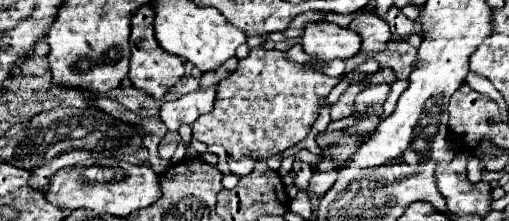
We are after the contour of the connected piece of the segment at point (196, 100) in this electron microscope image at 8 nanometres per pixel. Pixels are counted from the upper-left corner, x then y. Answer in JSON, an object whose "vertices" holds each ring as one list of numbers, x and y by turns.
{"vertices":[[216,85,192,91,176,101,162,103,160,119,170,131,176,131,184,123,192,125,200,115,208,113,214,107,214,97,216,97]]}

